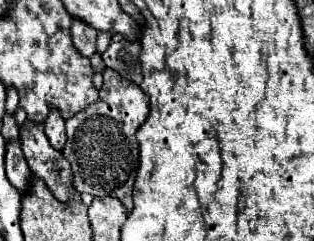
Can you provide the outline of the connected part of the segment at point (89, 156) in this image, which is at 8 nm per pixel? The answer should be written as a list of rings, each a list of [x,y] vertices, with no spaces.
[[[113,69],[103,71],[103,87],[99,101],[67,119],[67,145],[65,159],[73,169],[73,187],[79,193],[93,197],[117,197],[127,211],[133,209],[133,183],[139,169],[139,145],[135,139],[137,129],[149,115],[149,97],[131,81],[123,79]]]

